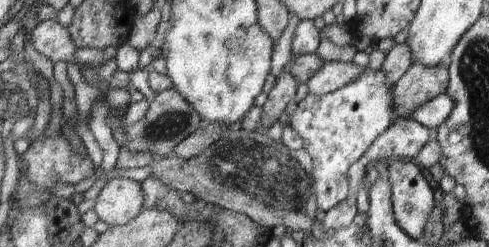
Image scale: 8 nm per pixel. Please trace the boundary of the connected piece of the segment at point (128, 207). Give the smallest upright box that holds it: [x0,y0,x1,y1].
[94,177,146,227]

